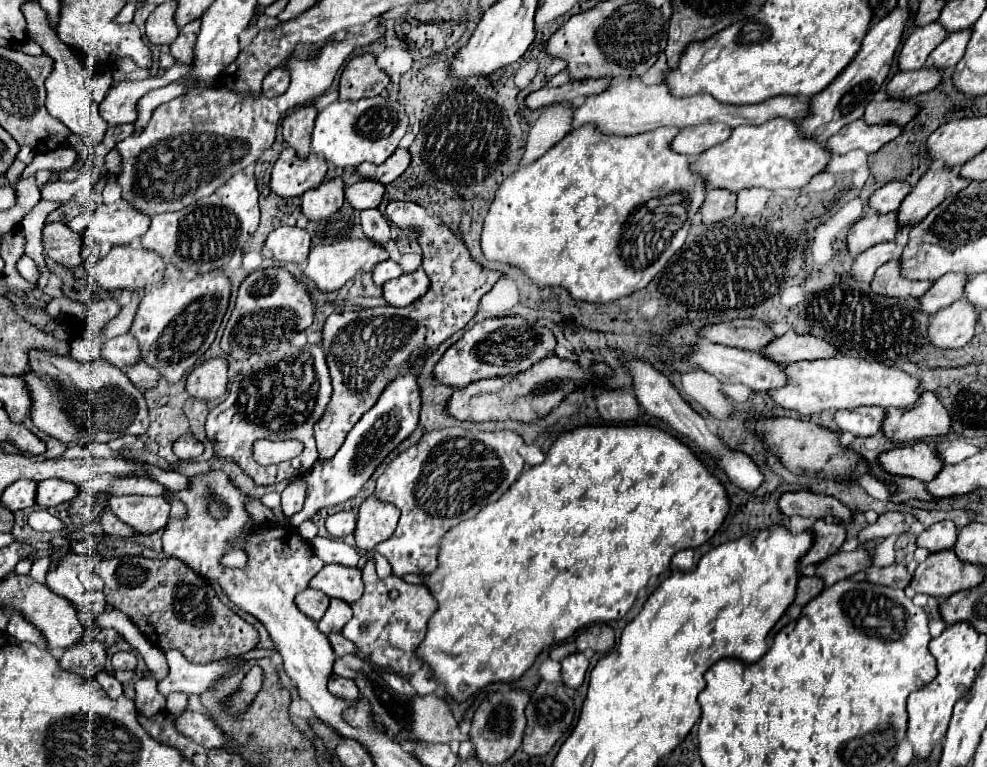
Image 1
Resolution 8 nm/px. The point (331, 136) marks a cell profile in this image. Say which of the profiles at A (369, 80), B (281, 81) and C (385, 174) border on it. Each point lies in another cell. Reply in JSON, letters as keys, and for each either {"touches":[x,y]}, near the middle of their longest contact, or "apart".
{"A":{"touches":[359,98]},"B":"apart","C":{"touches":[373,162]}}

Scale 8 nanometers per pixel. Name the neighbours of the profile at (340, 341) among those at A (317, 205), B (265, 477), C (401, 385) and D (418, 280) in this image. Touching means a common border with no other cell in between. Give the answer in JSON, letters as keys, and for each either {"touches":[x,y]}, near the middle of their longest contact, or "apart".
{"A":"apart","B":{"touches":[327,404]},"C":{"touches":[368,410]},"D":{"touches":[415,300]}}

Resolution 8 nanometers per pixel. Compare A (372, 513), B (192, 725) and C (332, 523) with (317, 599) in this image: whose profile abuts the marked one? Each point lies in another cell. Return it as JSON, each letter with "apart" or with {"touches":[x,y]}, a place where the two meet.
{"A":"apart","B":"apart","C":"apart"}

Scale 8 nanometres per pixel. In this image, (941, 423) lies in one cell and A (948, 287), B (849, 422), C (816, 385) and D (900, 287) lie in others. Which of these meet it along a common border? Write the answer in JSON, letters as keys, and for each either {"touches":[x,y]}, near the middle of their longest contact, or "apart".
{"A":"apart","B":{"touches":[883,420]},"C":{"touches":[908,407]},"D":"apart"}

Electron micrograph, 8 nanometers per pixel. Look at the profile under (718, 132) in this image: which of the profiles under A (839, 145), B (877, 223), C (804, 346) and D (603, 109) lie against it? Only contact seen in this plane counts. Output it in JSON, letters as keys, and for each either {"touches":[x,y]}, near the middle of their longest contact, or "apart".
{"A":"apart","B":"apart","C":"apart","D":{"touches":[707,123]}}

